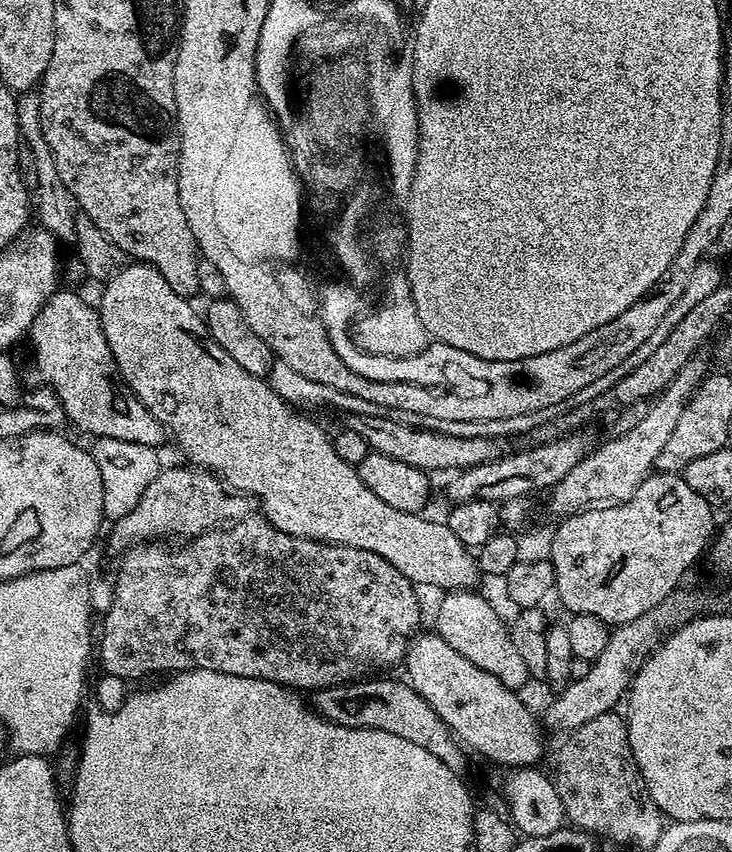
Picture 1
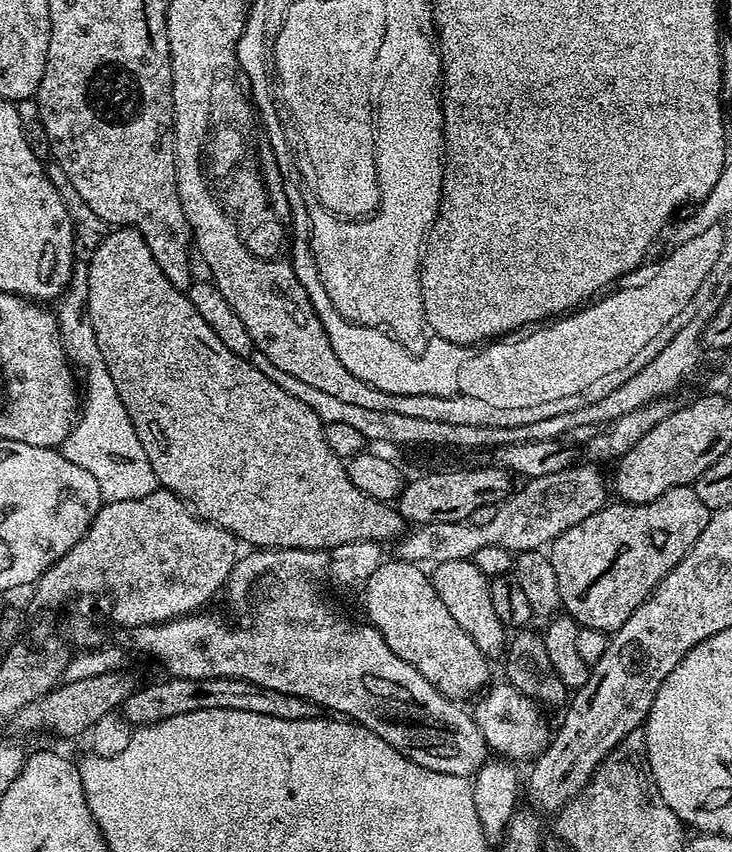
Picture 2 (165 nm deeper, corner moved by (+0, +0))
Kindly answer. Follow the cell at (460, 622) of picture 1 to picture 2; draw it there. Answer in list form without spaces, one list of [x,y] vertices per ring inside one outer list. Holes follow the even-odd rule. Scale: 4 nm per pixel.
[[[459,560],[435,565],[431,569],[430,579],[434,590],[438,590],[438,598],[442,598],[446,610],[450,610],[454,622],[458,622],[458,626],[462,626],[462,630],[474,638],[474,646],[478,646],[478,650],[482,650],[486,657],[503,657],[506,652],[506,629],[490,598],[490,577],[482,574],[482,570],[478,570],[471,560]]]

